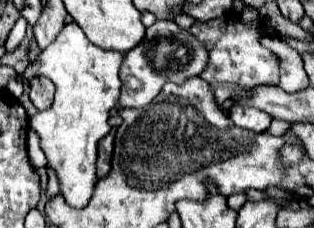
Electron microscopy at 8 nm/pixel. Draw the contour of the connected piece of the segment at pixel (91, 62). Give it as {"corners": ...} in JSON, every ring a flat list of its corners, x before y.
{"corners":[[70,22,58,34,50,48,42,50,38,60,24,72,26,78,48,76,56,84,56,98,52,108,30,116,30,128,40,138,40,148,46,154,46,166,58,176,60,196,72,208,84,208,96,186,96,158,98,142,110,132,110,110,118,104,120,78,118,70,124,60,120,52,108,52,92,44,78,24]]}

